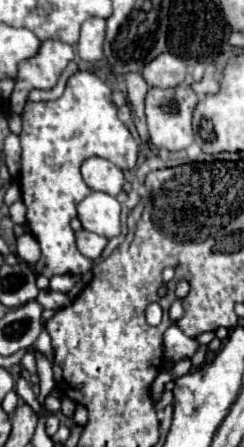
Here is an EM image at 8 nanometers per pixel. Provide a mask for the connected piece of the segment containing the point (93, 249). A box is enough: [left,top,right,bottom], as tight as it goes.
[75,229,107,261]

